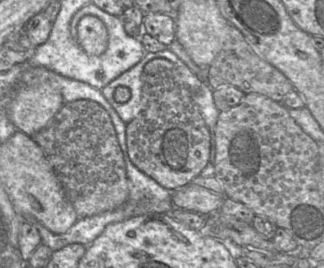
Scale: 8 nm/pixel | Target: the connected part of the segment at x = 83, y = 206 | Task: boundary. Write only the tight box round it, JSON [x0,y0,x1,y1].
[31,100,129,219]

